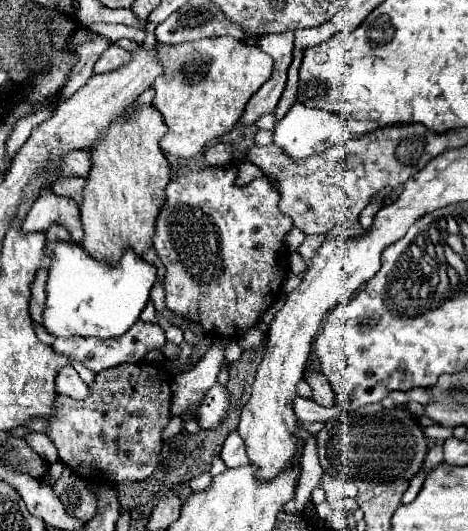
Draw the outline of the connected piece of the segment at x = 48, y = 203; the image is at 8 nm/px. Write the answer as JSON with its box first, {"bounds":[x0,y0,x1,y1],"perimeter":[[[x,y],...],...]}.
{"bounds":[23,188,83,244],"perimeter":[[[45,188],[33,204],[31,212],[27,214],[23,222],[23,232],[45,232],[51,222],[65,226],[73,242],[79,244],[83,240],[77,202],[71,198],[59,198],[49,188]]]}

